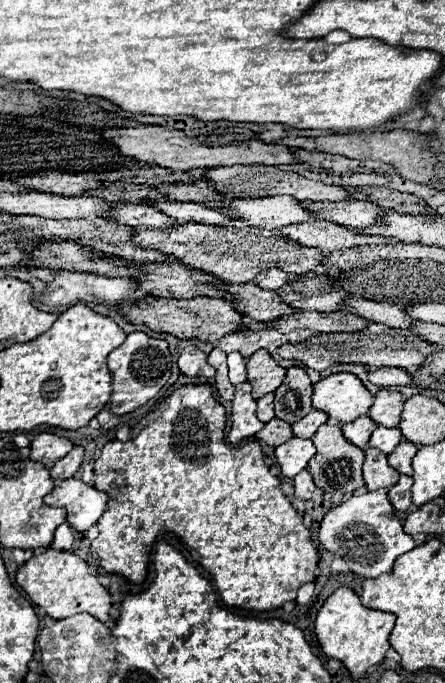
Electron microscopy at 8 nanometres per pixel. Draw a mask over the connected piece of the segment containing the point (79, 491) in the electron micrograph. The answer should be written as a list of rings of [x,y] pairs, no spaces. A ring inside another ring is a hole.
[[[68,478],[56,482],[54,490],[44,498],[44,504],[66,508],[68,524],[74,530],[84,532],[98,522],[106,508],[106,500],[108,496],[98,492],[94,486],[82,482],[80,478]]]

